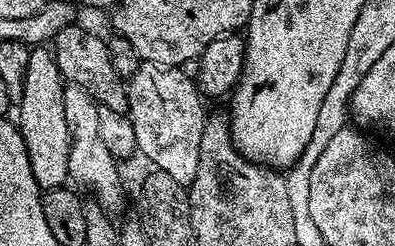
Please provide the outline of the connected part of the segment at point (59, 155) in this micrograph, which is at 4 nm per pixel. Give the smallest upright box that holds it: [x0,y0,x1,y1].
[17,47,71,190]

